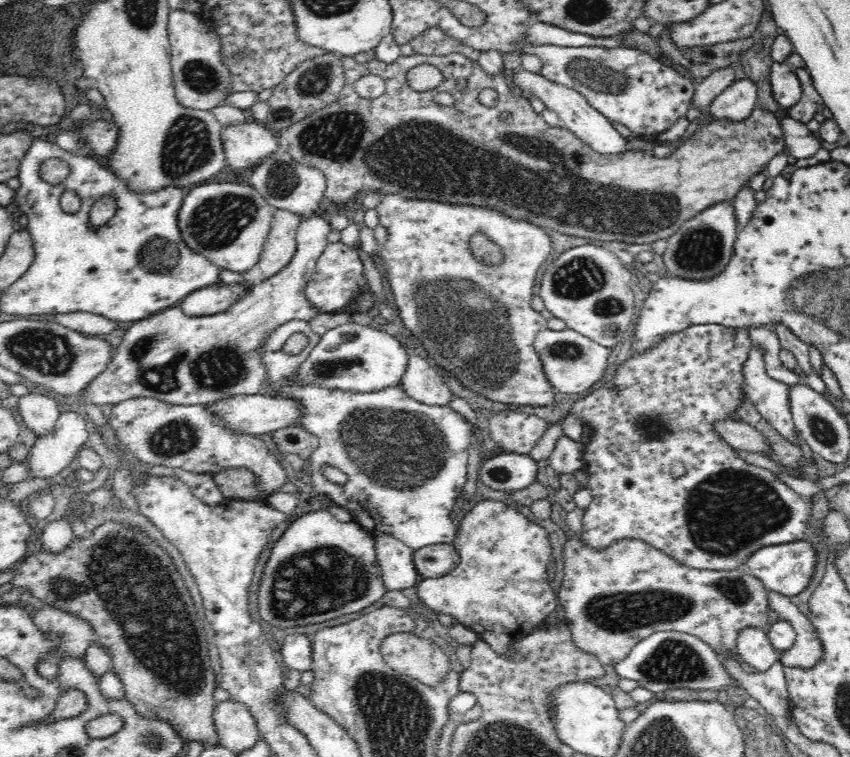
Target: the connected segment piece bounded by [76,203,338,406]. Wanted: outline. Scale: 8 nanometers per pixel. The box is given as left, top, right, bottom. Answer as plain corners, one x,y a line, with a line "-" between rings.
325,203
323,208
308,216
298,224
296,232
296,254
292,261
271,278
264,279
260,284
253,285
236,303
226,311
210,316
186,316
179,306
169,307
160,313
136,321
126,329
121,344
116,348
114,362
92,380
80,394
76,395
79,406
104,404
115,405
136,397
148,397
173,405
208,404
212,400
220,400
224,396
236,394
258,394
262,382
267,378
263,360
260,359
260,344
274,328
288,320
305,320
310,322
322,313
306,299
305,288
315,272
315,267
324,248
326,237
331,229
326,215
336,213
338,206

